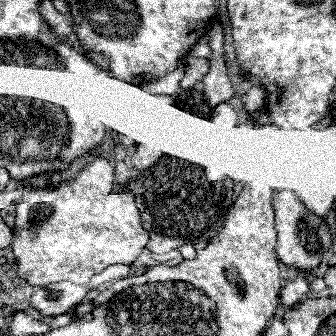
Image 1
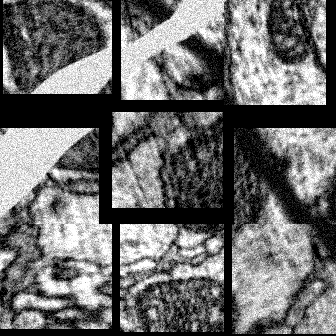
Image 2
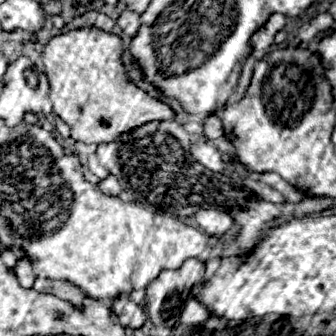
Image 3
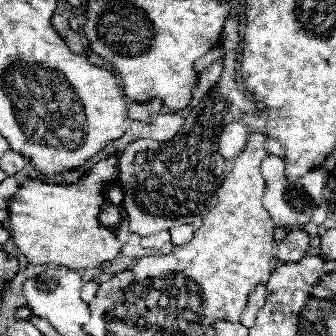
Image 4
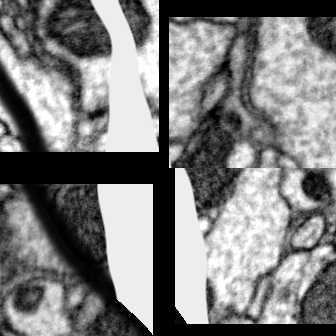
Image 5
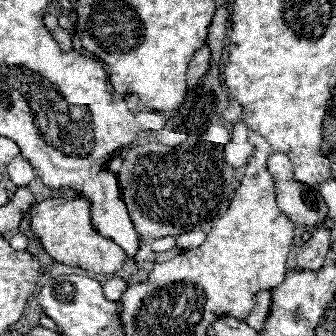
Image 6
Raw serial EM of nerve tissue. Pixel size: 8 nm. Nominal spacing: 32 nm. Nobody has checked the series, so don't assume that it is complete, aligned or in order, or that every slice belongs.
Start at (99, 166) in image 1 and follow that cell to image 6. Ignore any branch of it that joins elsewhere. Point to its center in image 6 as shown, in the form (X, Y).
(65, 230)

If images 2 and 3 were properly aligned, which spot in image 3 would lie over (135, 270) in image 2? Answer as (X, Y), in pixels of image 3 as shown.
(54, 121)

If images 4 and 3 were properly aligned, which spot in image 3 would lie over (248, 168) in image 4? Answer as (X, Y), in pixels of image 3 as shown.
(189, 242)

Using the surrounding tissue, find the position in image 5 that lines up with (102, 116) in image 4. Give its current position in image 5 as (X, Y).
(50, 130)

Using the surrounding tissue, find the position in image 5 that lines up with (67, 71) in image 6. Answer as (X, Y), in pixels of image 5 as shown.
(28, 85)

